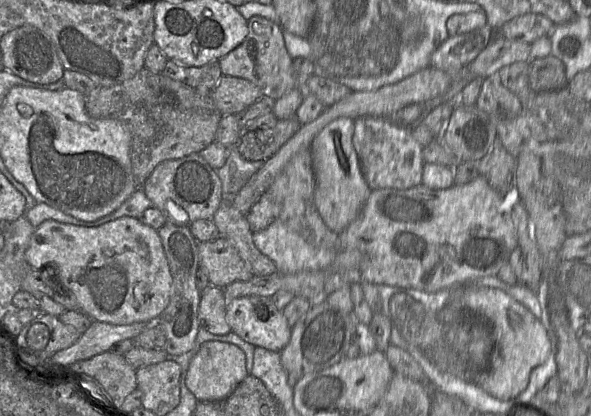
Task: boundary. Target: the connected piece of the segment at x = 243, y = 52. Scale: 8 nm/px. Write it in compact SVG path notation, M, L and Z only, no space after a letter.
M262 16L248 21L248 34L244 41L219 60L222 75L244 78L258 86L262 97L274 100L298 86L293 59L287 52L283 34L274 22Z

